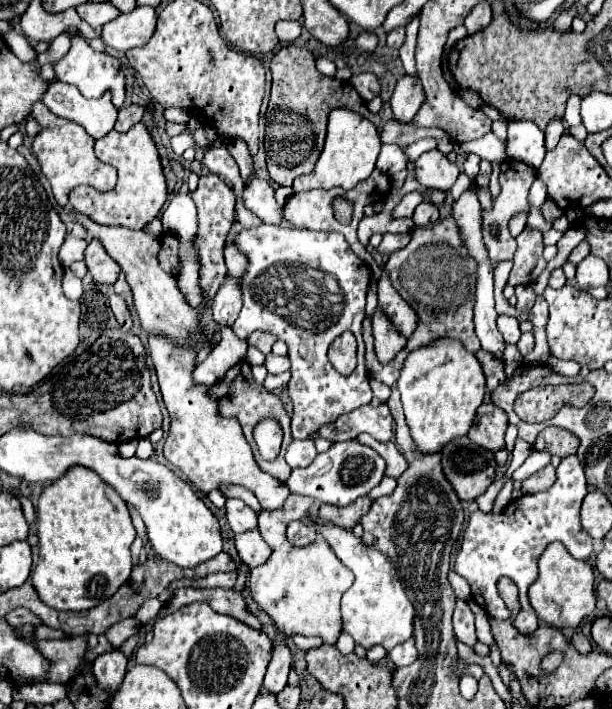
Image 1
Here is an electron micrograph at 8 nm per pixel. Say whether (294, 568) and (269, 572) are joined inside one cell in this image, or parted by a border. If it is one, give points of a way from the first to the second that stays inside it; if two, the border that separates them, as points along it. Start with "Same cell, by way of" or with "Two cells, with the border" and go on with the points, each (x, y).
Same cell, by way of (280, 566)

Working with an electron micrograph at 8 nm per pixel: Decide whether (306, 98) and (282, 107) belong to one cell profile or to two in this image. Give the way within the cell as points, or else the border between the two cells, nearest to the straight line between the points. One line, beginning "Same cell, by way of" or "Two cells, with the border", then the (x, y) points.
Same cell, by way of (294, 104)

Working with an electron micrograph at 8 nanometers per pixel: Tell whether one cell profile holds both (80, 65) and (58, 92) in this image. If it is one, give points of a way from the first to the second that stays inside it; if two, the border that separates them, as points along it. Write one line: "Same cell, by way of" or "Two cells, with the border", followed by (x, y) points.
Two cells, with the border (57, 80), (76, 86), (80, 93), (88, 99), (101, 99), (105, 95), (110, 95), (112, 105), (115, 105), (115, 108), (118, 109)

